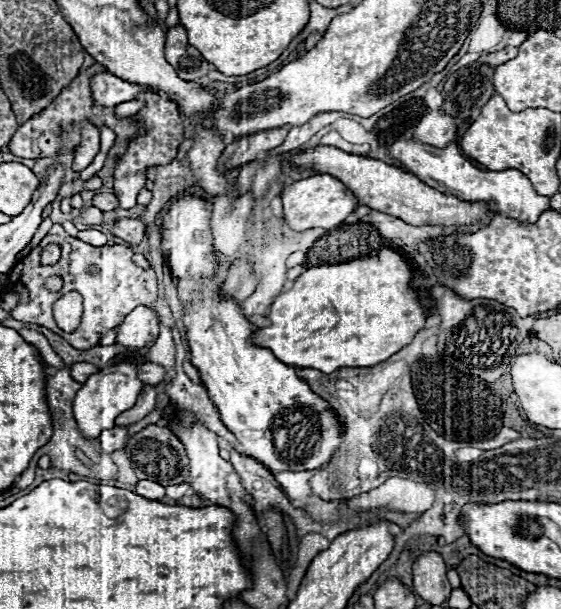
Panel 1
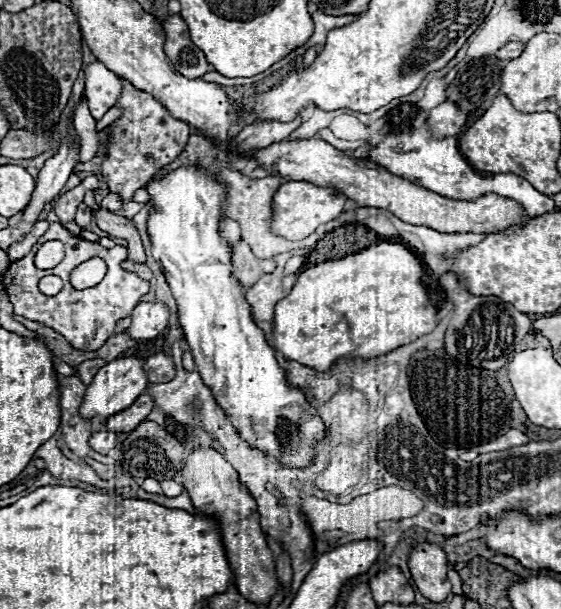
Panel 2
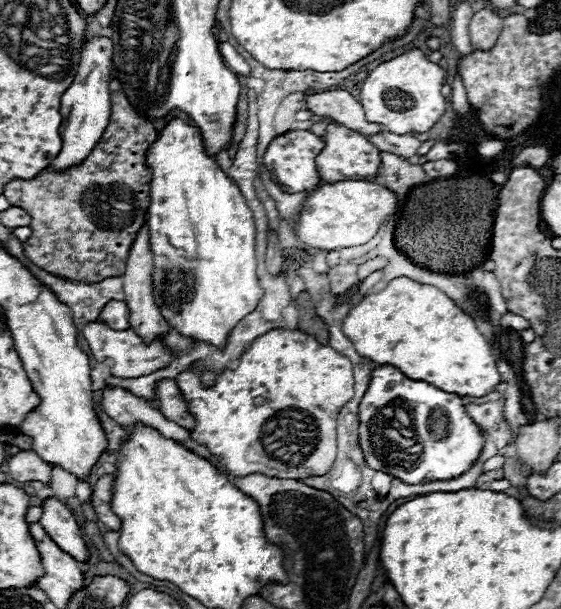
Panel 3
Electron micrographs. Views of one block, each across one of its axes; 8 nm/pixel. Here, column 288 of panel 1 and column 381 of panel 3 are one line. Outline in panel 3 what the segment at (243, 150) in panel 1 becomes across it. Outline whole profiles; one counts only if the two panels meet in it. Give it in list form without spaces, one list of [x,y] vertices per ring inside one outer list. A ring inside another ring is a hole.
[[[326,90],[320,94],[308,94],[306,96],[306,110],[318,116],[328,116],[336,120],[338,124],[356,130],[364,136],[376,134],[382,130],[380,124],[372,124],[366,120],[362,106],[356,102],[356,98],[346,90]]]

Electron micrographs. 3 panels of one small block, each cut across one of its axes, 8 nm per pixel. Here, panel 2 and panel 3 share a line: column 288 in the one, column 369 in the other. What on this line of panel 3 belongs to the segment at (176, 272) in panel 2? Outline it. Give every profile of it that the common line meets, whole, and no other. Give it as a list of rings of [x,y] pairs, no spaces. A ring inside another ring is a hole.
[[[388,364],[378,366],[372,372],[358,416],[358,438],[366,464],[404,484],[458,478],[474,466],[484,446],[484,432],[468,416],[460,396],[438,390],[424,380],[408,380],[398,368]]]

